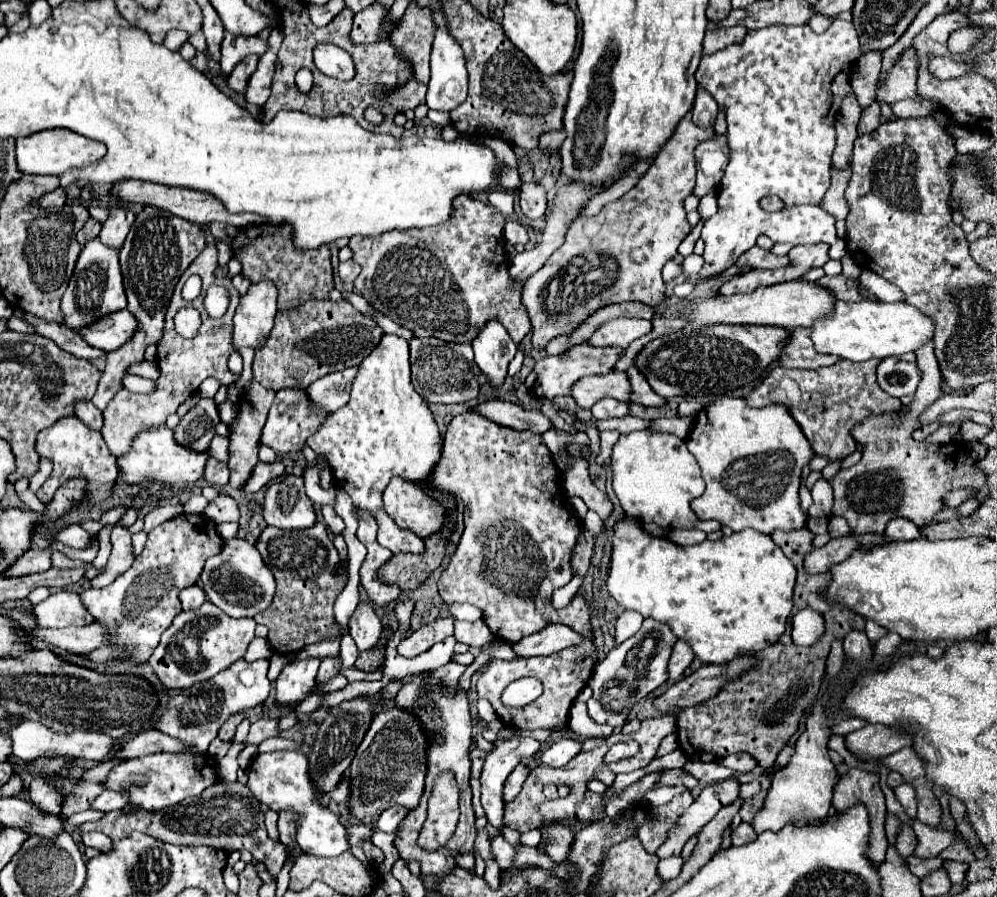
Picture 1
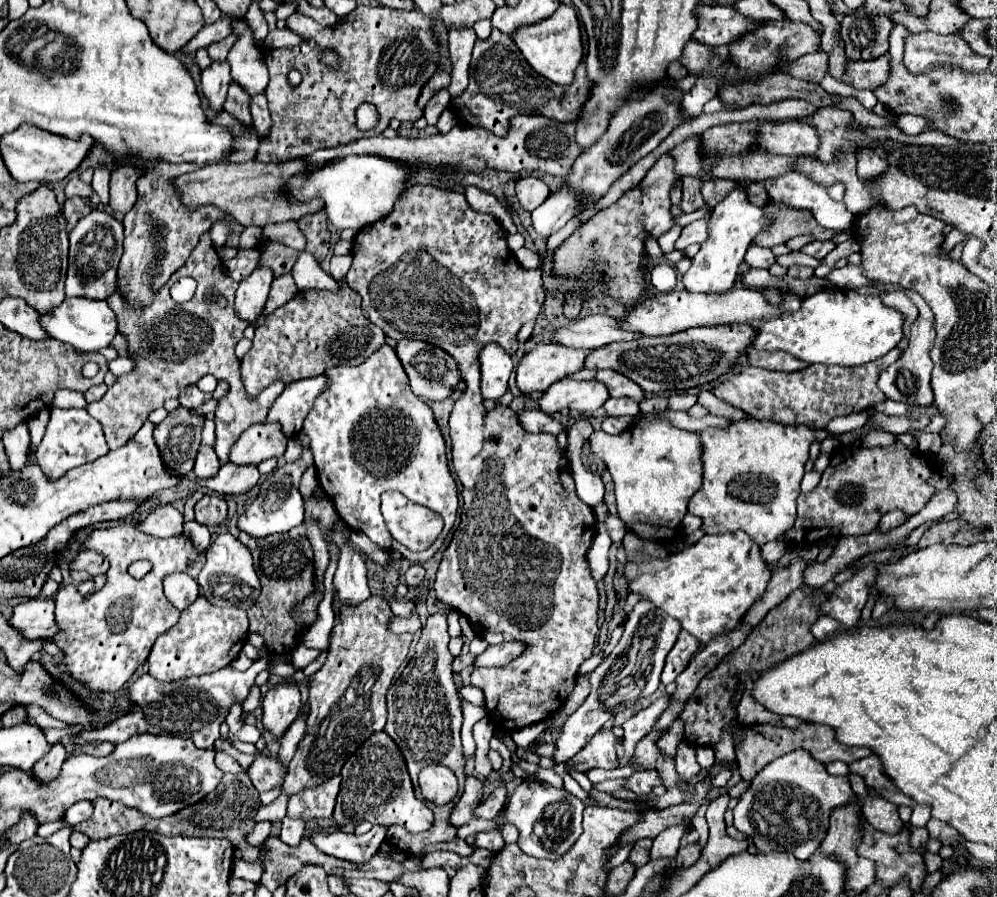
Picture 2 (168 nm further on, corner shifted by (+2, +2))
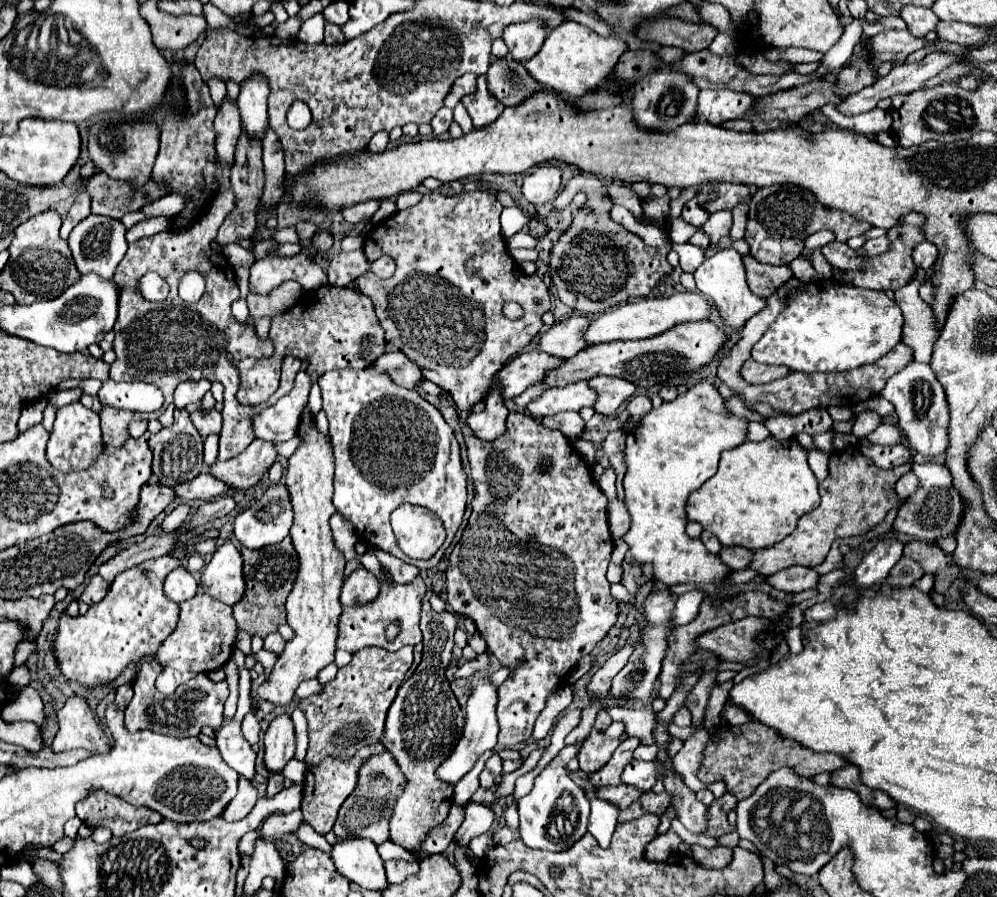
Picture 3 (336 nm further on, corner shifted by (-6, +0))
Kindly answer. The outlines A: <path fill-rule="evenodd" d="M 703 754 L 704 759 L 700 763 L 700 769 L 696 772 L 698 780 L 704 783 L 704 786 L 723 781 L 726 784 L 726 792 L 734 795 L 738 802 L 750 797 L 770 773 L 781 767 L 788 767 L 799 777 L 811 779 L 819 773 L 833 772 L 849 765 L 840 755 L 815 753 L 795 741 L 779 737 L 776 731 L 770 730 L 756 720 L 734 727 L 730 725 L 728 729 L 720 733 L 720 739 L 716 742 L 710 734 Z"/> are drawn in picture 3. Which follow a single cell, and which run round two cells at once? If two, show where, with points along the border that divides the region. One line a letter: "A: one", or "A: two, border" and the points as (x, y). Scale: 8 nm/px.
A: one

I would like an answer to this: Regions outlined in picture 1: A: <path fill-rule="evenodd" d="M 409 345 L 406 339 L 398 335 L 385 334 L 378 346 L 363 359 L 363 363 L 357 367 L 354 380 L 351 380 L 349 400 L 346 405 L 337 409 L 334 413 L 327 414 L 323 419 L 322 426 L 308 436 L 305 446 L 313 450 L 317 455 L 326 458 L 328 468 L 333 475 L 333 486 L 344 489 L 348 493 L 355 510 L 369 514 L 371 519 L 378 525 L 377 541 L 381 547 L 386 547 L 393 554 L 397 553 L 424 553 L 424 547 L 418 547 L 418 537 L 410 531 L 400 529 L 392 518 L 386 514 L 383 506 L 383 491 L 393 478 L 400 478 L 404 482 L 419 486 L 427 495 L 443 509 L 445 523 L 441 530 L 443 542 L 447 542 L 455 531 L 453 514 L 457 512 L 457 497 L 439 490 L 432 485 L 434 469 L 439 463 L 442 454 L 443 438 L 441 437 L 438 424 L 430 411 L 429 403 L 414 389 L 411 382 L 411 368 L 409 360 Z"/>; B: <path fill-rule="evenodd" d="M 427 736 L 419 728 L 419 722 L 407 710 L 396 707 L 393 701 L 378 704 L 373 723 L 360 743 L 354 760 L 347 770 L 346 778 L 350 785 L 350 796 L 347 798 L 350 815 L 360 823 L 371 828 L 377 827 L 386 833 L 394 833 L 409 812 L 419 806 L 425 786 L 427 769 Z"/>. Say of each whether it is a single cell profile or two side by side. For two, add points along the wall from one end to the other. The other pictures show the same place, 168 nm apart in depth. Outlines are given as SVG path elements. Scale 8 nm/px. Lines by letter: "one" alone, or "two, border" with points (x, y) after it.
A: one
B: two, border (408, 812), (401, 806), (390, 806), (379, 815), (376, 826)

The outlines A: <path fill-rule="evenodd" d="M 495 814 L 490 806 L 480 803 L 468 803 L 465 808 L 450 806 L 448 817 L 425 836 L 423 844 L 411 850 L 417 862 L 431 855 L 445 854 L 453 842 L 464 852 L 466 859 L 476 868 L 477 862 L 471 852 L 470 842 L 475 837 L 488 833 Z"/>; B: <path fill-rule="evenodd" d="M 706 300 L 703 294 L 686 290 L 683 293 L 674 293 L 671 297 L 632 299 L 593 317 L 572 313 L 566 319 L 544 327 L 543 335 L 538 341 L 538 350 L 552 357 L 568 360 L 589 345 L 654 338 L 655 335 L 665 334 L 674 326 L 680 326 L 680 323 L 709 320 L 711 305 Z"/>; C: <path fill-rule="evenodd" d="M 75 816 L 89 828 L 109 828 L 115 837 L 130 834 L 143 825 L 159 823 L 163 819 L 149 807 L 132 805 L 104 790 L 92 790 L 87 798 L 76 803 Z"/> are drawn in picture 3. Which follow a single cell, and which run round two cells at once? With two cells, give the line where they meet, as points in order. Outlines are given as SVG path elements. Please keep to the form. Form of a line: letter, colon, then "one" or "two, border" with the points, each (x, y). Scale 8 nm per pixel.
A: two, border (465, 808), (462, 822), (453, 834), (453, 841)
B: two, border (591, 317), (587, 326), (580, 334), (587, 345)
C: one

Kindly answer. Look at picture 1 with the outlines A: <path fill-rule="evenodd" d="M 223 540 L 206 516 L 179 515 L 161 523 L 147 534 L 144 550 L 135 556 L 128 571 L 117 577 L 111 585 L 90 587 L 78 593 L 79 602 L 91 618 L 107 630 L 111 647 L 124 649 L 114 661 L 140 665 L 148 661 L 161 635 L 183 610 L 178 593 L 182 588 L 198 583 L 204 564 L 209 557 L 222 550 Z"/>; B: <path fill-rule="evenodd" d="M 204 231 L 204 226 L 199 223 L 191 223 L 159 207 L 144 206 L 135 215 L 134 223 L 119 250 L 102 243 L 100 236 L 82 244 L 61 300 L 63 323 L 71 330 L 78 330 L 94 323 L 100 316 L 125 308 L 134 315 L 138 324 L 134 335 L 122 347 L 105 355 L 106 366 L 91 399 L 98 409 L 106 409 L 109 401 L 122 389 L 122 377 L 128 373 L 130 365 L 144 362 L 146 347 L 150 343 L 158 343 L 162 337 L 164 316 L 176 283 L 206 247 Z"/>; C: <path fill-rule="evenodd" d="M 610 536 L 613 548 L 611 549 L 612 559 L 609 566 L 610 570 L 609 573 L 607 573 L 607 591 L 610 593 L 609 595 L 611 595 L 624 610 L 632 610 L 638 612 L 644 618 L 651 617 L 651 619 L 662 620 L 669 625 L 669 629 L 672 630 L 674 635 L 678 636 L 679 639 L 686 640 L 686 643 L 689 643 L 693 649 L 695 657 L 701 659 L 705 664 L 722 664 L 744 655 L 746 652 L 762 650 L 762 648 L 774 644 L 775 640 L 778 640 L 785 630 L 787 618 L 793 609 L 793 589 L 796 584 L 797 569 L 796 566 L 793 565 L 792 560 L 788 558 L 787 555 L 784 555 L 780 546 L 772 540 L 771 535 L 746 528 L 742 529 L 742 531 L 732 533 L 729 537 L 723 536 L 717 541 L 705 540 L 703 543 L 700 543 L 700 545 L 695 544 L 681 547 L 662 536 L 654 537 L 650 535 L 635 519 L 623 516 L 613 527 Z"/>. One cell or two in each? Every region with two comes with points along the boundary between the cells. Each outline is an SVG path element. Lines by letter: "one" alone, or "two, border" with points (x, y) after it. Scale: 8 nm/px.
A: one
B: two, border (119, 249), (118, 260), (126, 297), (125, 308)
C: one

